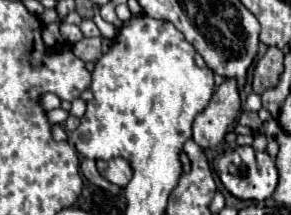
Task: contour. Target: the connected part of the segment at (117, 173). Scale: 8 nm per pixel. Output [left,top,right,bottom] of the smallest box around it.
[98,157,134,187]

